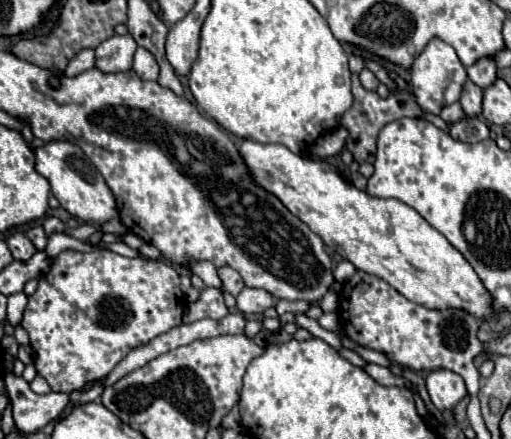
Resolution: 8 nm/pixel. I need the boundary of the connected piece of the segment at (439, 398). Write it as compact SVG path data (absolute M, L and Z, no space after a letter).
M447 369L431 371L425 379L425 387L429 391L433 405L439 411L451 409L455 403L459 403L467 395L463 379L457 373L447 371Z

